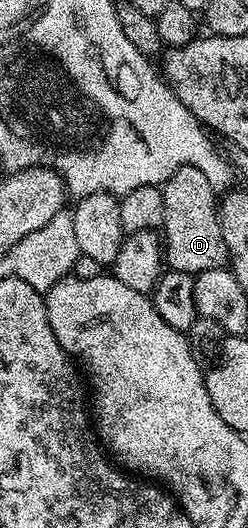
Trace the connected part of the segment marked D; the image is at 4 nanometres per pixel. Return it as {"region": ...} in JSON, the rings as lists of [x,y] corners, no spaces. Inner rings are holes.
{"region":[[[184,166],[175,171],[163,184],[163,258],[168,269],[191,275],[211,272],[211,268],[226,268],[229,264],[227,244],[223,244],[223,228],[217,215],[219,194],[199,168]]]}

